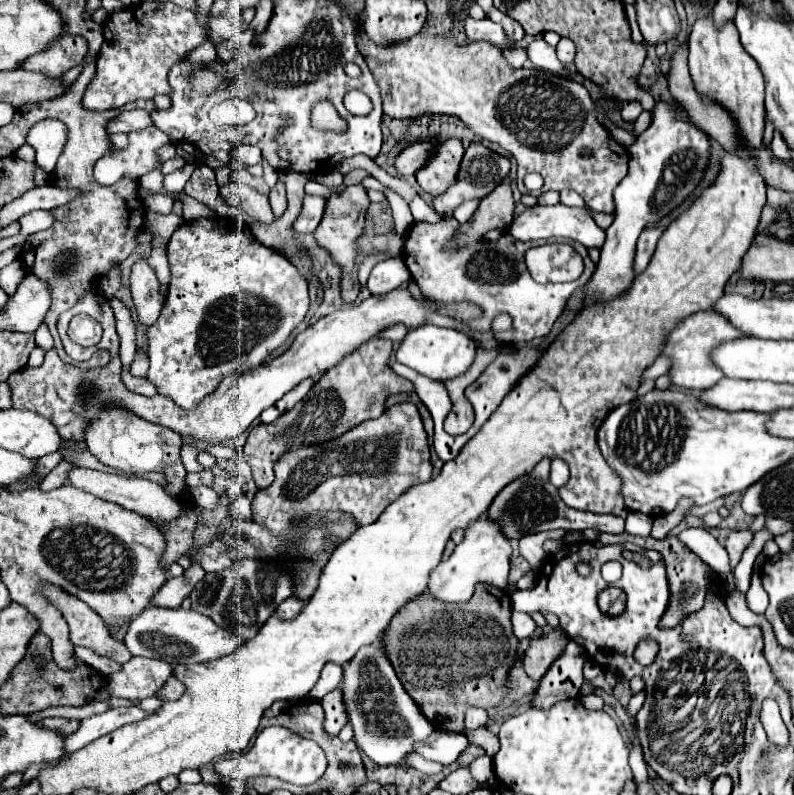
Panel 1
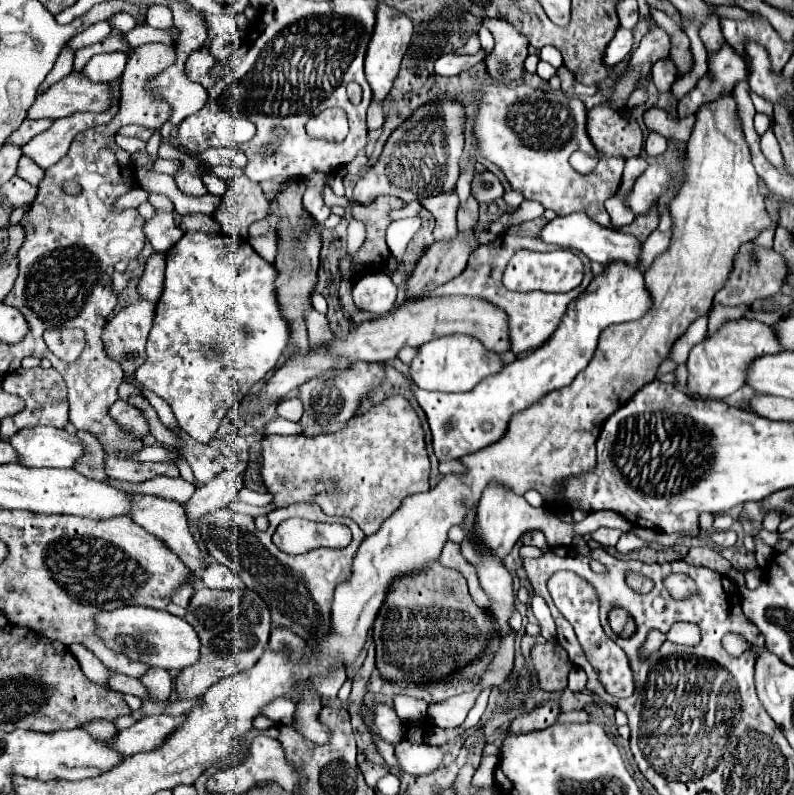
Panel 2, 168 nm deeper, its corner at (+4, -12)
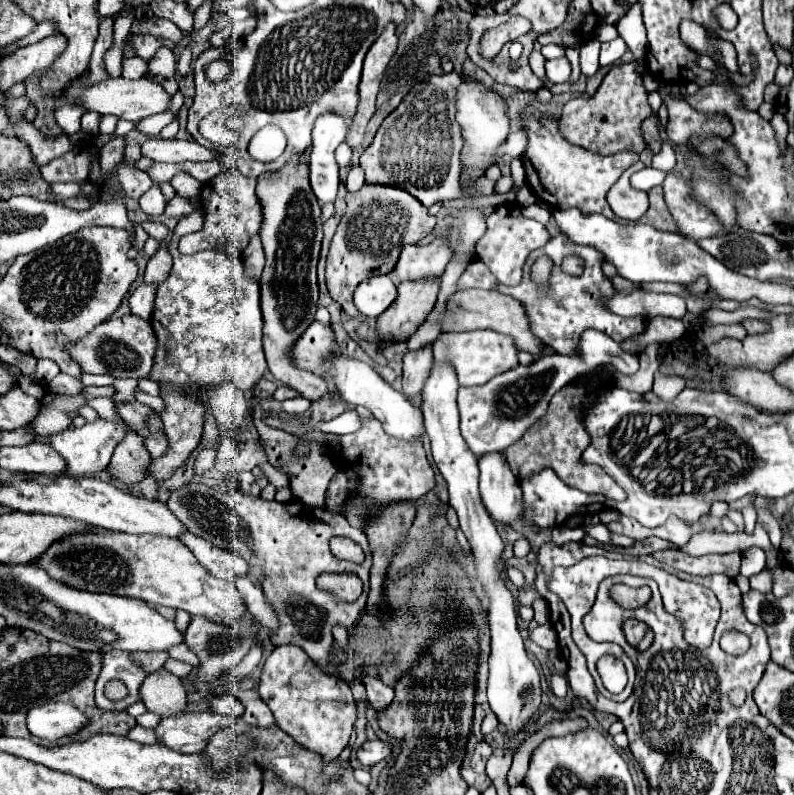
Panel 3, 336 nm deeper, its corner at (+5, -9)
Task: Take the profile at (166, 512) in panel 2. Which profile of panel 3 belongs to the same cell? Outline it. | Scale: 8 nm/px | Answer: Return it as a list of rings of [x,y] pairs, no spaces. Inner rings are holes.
[[[190,532],[182,536],[182,542],[192,550],[198,562],[218,578],[236,580],[240,576],[248,576],[250,572],[250,566],[246,564],[246,560],[242,560],[242,556],[238,556],[236,552],[226,552],[224,548],[218,548]]]

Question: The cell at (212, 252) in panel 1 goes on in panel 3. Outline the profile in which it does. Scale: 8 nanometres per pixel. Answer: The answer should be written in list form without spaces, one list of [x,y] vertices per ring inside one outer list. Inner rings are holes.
[[[196,210],[190,216],[180,218],[180,222],[176,224],[172,240],[168,244],[168,252],[174,258],[174,266],[172,266],[172,272],[168,274],[168,278],[156,290],[156,304],[154,304],[154,312],[152,312],[152,320],[150,320],[150,324],[156,332],[156,338],[158,338],[154,368],[152,368],[150,376],[158,384],[172,384],[172,386],[180,388],[180,394],[174,394],[174,392],[162,394],[162,398],[166,402],[166,410],[160,414],[160,418],[162,418],[164,428],[166,428],[168,450],[164,452],[164,456],[150,462],[148,472],[156,482],[168,480],[180,466],[186,464],[190,454],[200,444],[206,410],[196,400],[196,388],[198,386],[214,386],[214,384],[222,384],[222,382],[230,380],[240,390],[248,390],[254,386],[254,382],[258,378],[262,378],[262,374],[268,368],[266,358],[264,358],[264,350],[262,350],[262,324],[264,324],[264,320],[262,320],[262,312],[260,312],[260,286],[258,286],[258,282],[248,278],[242,262],[230,258],[222,250],[204,250],[204,252],[198,252],[192,256],[184,256],[178,252],[180,238],[184,234],[198,232],[202,228],[202,220],[204,220],[202,210]]]

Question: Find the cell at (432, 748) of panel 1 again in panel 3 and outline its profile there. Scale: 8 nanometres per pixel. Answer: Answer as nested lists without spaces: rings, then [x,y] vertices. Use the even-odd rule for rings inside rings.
[[[368,740],[364,742],[358,750],[356,750],[356,760],[362,764],[362,766],[374,766],[378,764],[380,760],[388,758],[390,756],[390,744],[388,742],[382,742],[382,740]]]

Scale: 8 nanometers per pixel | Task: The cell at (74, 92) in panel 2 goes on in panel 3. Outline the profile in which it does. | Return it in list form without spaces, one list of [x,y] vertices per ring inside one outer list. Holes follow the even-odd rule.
[[[82,76],[70,84],[66,94],[62,96],[64,100],[72,102],[82,102],[86,110],[94,110],[98,114],[112,114],[130,122],[138,122],[150,114],[160,114],[170,108],[172,96],[166,96],[166,90],[160,84],[154,84],[150,78],[140,78],[140,80],[126,80],[126,78],[108,78],[106,82],[100,82],[92,88],[86,88],[88,76]]]

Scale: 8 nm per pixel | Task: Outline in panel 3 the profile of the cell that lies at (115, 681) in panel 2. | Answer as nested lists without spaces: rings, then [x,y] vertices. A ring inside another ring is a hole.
[[[164,668],[152,672],[144,680],[140,694],[148,712],[158,714],[160,718],[178,716],[186,712],[188,700],[186,700],[186,690],[182,686],[182,680]]]

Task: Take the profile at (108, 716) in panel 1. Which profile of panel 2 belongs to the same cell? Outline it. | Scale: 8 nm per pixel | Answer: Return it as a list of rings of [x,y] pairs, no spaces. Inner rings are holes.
[[[153,715],[153,717],[143,717],[135,725],[117,731],[111,739],[107,739],[107,747],[121,751],[121,755],[135,755],[141,751],[151,751],[159,747],[167,739],[167,735],[183,723],[181,717],[169,717],[169,715]]]

